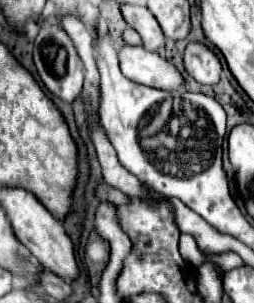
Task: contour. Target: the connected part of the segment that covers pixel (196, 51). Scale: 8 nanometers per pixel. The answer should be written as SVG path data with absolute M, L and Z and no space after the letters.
M190 43L184 51L184 67L200 85L216 85L220 81L222 65L212 49L200 43Z

